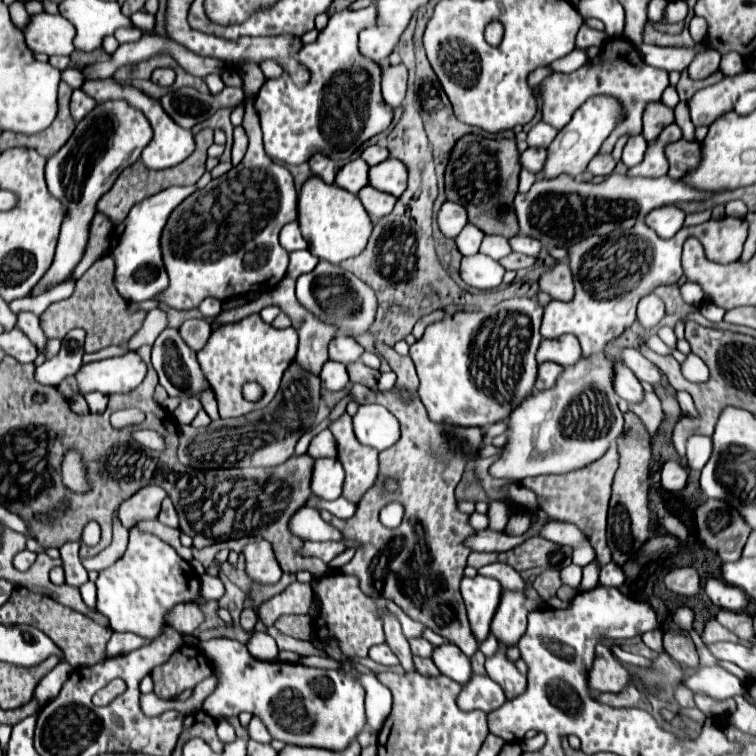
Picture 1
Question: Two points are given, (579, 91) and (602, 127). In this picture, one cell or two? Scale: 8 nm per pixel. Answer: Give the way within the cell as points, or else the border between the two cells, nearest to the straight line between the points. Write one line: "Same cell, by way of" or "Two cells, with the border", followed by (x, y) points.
Two cells, with the border (568, 124), (577, 108), (582, 106), (591, 96), (606, 94), (616, 98)

